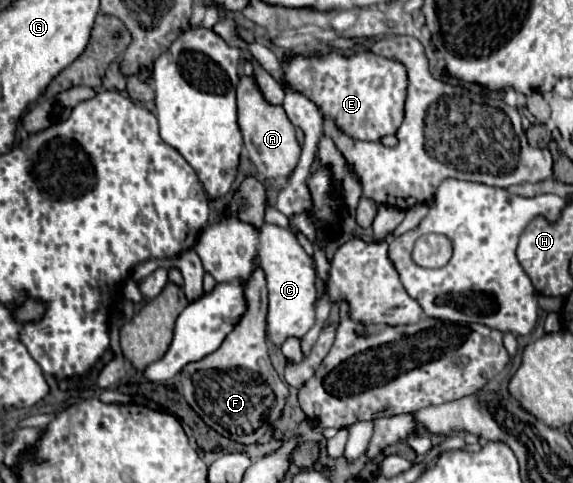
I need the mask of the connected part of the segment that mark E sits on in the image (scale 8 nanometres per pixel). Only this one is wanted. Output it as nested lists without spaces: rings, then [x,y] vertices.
[[[359,49],[351,55],[291,55],[281,61],[283,83],[297,93],[311,89],[309,101],[317,105],[323,117],[331,119],[343,133],[357,141],[379,143],[385,135],[395,135],[403,123],[403,105],[407,99],[407,69],[403,63],[379,57],[369,49]]]

